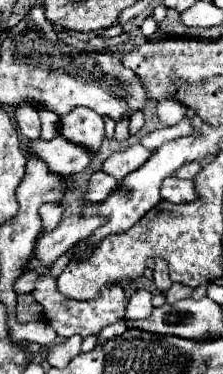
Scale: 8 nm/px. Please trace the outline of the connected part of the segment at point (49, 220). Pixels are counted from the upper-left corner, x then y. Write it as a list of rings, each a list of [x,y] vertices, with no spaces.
[[[43,206],[43,210],[39,214],[41,214],[41,220],[43,220],[43,228],[51,230],[51,226],[59,224],[63,208],[61,206]]]

